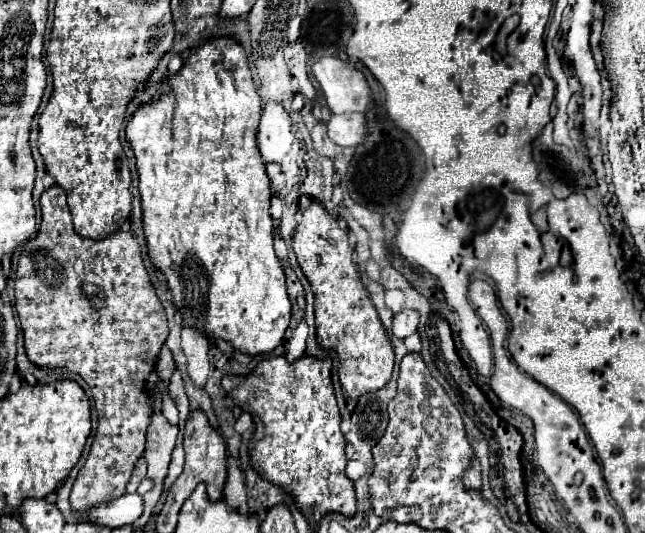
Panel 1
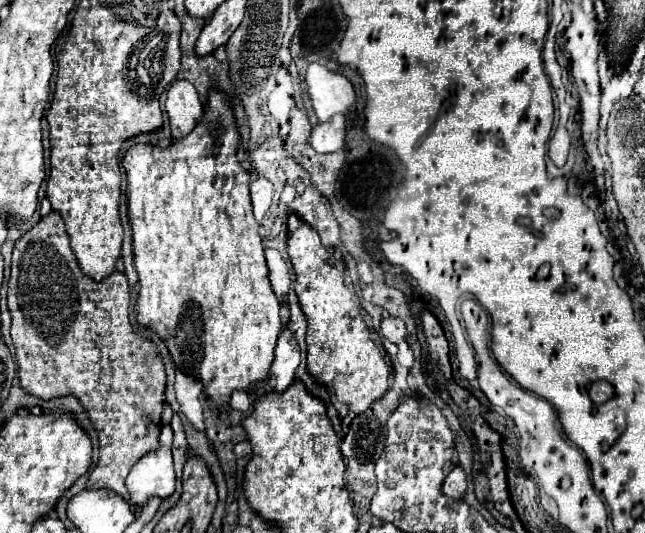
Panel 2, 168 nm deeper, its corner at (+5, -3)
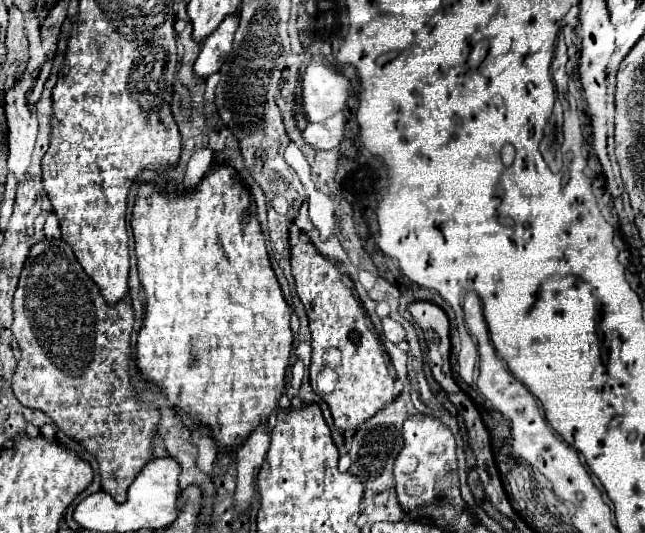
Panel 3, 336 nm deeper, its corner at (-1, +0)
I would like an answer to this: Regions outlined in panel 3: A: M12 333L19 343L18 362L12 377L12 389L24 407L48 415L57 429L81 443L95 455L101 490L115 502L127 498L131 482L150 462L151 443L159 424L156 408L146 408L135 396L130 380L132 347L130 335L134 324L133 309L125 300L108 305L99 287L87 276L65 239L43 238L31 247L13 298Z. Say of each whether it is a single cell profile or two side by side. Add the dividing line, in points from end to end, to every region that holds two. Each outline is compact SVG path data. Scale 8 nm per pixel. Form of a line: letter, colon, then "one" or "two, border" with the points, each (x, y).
A: one

